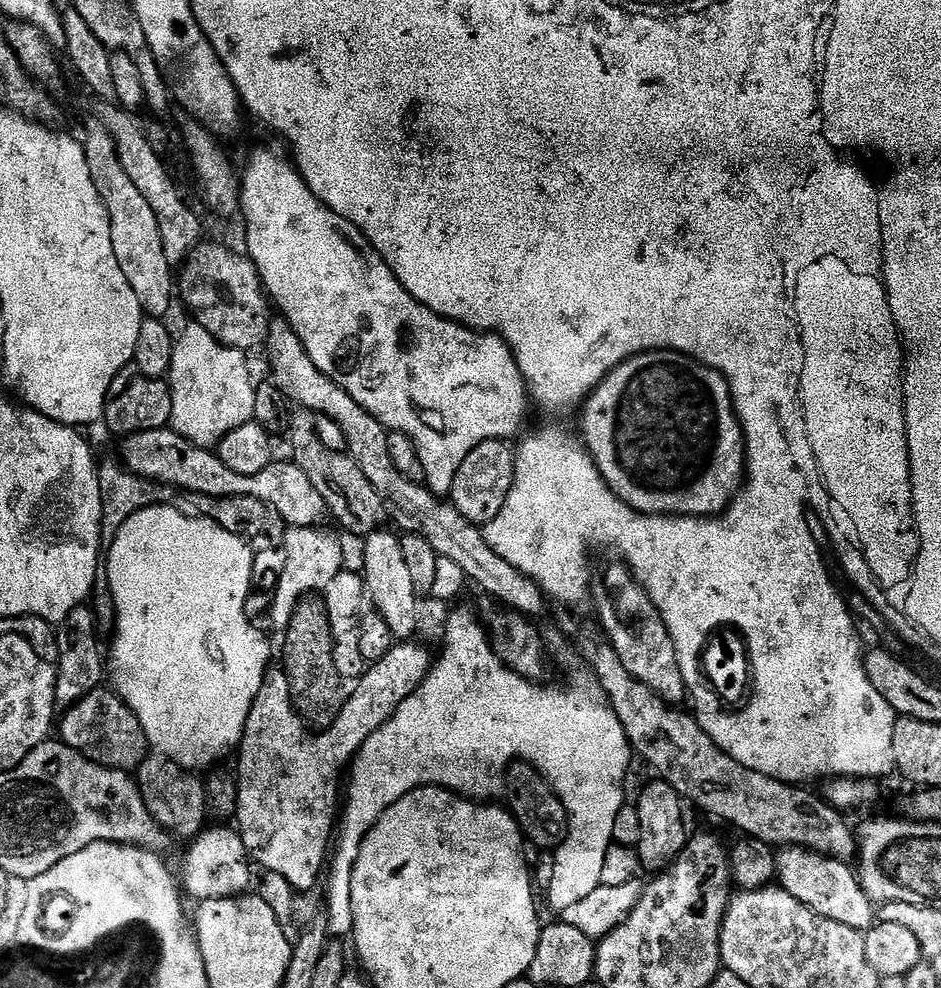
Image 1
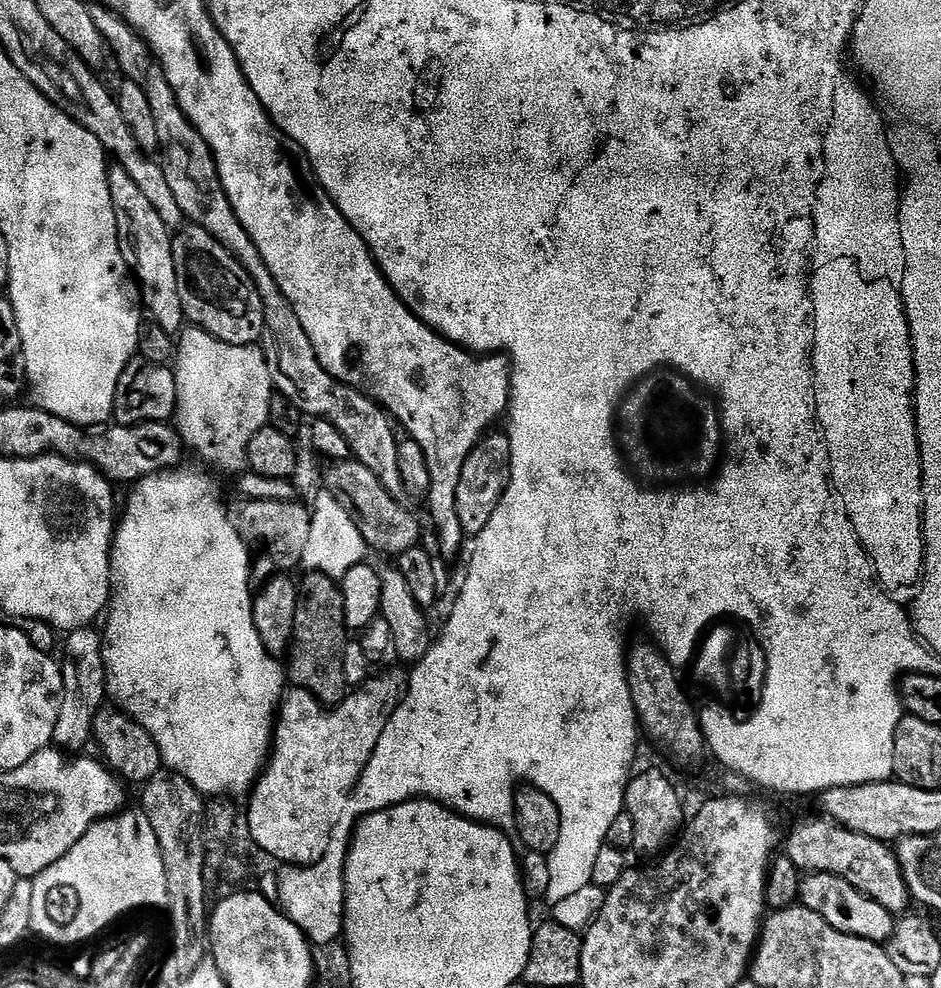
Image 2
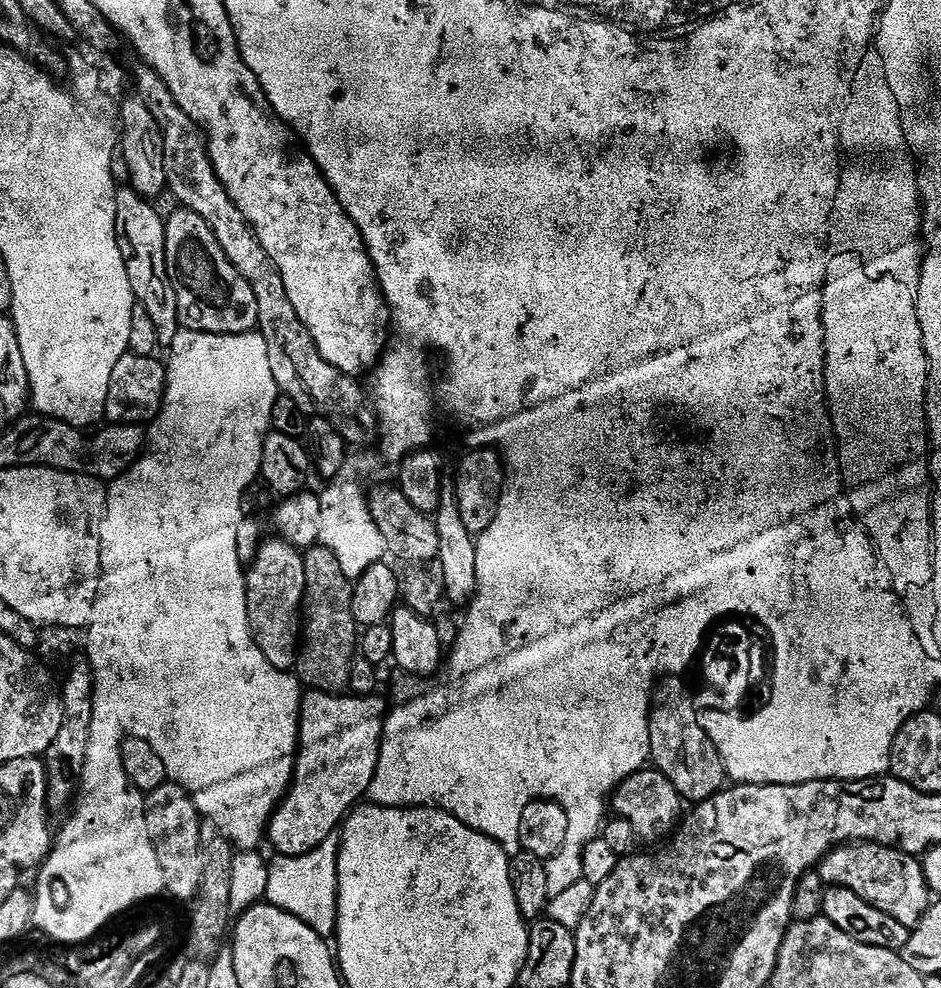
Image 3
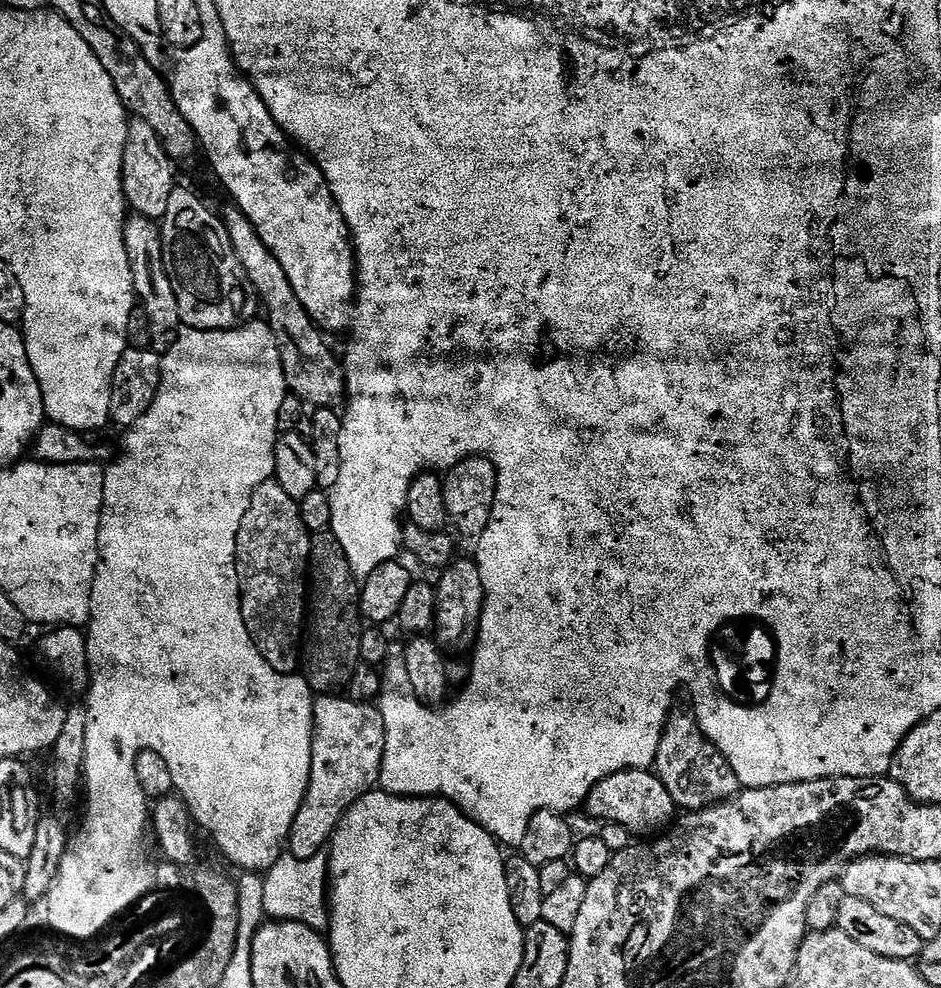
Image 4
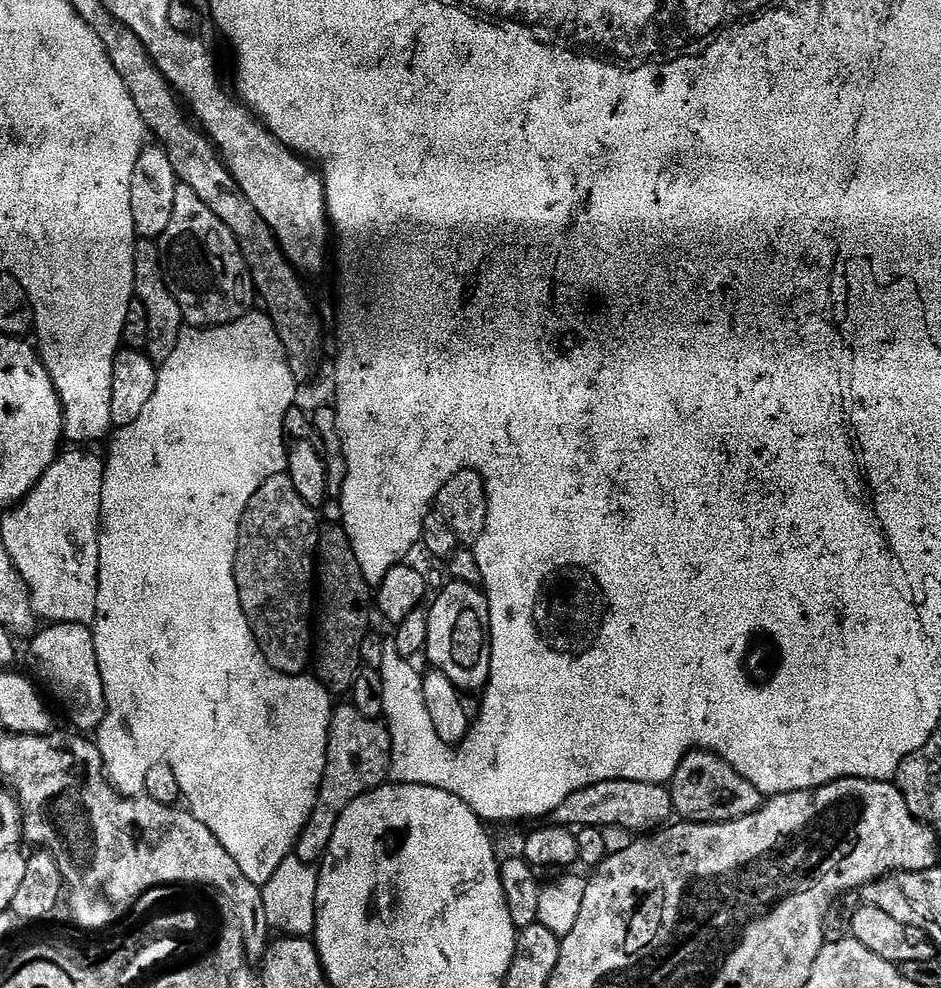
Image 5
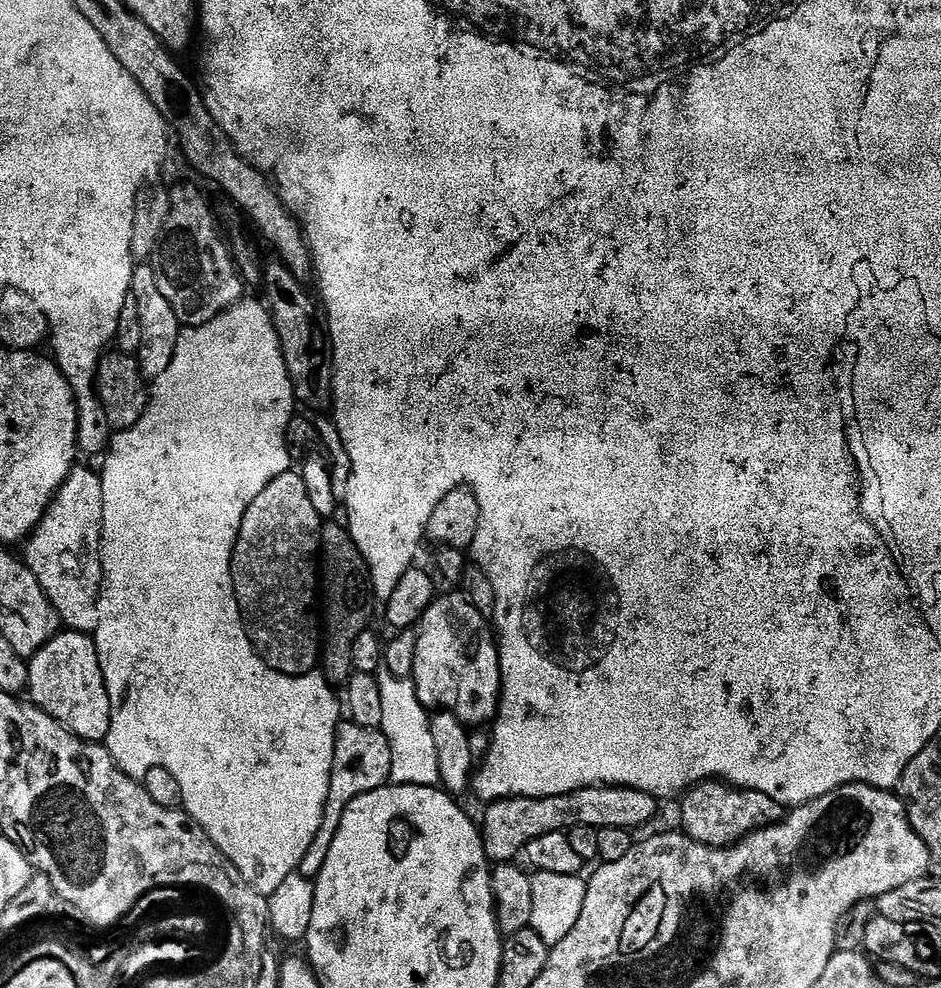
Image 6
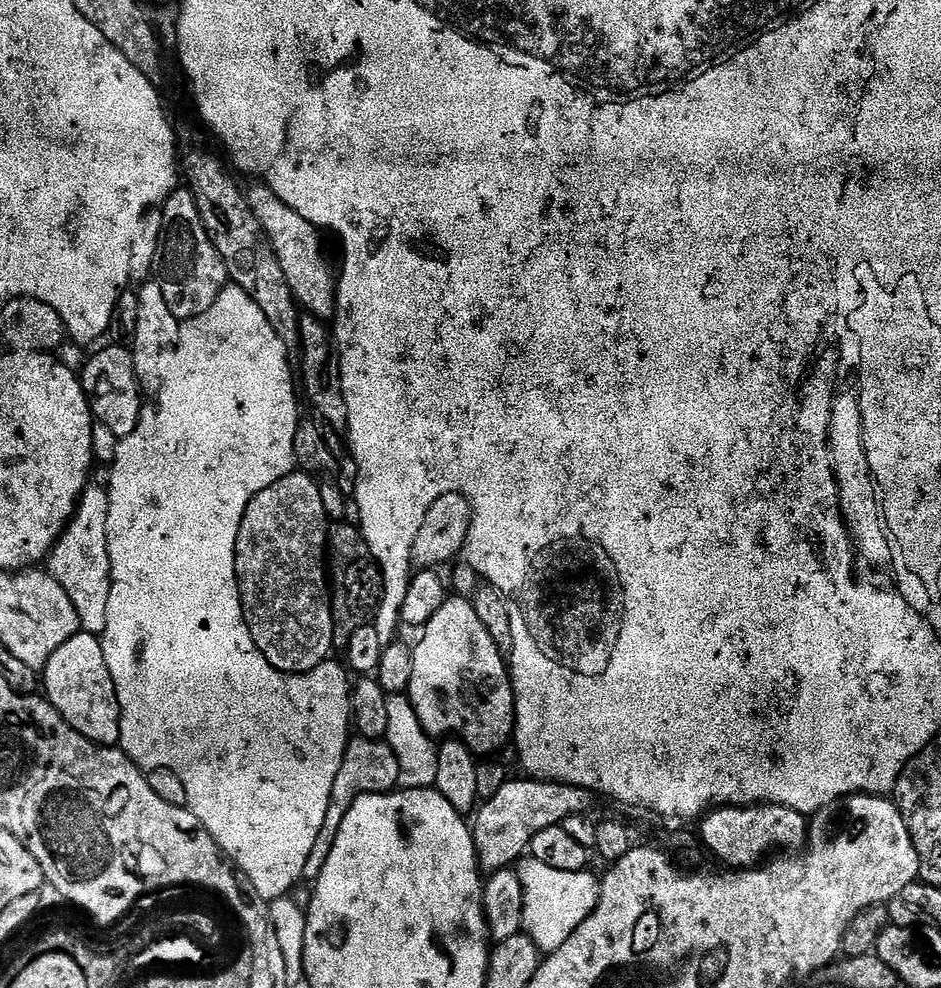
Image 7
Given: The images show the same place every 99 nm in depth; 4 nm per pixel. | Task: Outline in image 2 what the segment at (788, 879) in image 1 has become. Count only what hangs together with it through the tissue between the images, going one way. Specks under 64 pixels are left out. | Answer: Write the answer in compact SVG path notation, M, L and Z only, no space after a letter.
M808 872L801 879L799 903L803 907L814 910L814 914L821 916L834 930L857 936L863 940L873 940L878 945L892 939L892 932L896 928L893 913L886 911L878 902L874 902L866 894L862 894L846 878L840 878L834 873Z

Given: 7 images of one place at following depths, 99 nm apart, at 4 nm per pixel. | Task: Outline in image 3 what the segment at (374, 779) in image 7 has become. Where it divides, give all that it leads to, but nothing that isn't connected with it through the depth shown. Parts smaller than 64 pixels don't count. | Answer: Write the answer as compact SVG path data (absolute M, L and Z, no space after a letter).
M311 690L303 693L296 769L288 792L281 800L276 813L272 815L266 833L267 843L269 845L272 843L279 855L306 855L323 843L331 841L348 813L367 797L371 779L378 770L380 743L384 740L384 722L388 718L389 711L389 701L387 699L384 701L380 694L357 696Z

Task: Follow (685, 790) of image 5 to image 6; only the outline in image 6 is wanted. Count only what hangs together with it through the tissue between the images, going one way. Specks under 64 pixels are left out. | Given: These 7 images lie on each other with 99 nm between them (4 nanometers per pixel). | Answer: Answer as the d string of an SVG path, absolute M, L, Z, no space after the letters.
M706 780L683 793L680 804L680 824L685 836L711 848L731 848L759 828L769 828L784 819L785 809L774 798L749 788L738 788L727 782Z

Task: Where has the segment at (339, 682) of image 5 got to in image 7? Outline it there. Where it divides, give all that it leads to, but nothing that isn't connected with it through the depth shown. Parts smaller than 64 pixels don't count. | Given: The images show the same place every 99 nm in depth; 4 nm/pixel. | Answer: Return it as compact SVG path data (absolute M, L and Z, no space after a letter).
M336 522L328 529L327 559L330 561L330 595L332 597L332 617L334 618L334 638L336 644L348 643L350 634L358 630L358 626L366 626L373 619L376 607L380 604L382 581L380 568L376 559L364 541L355 523Z

